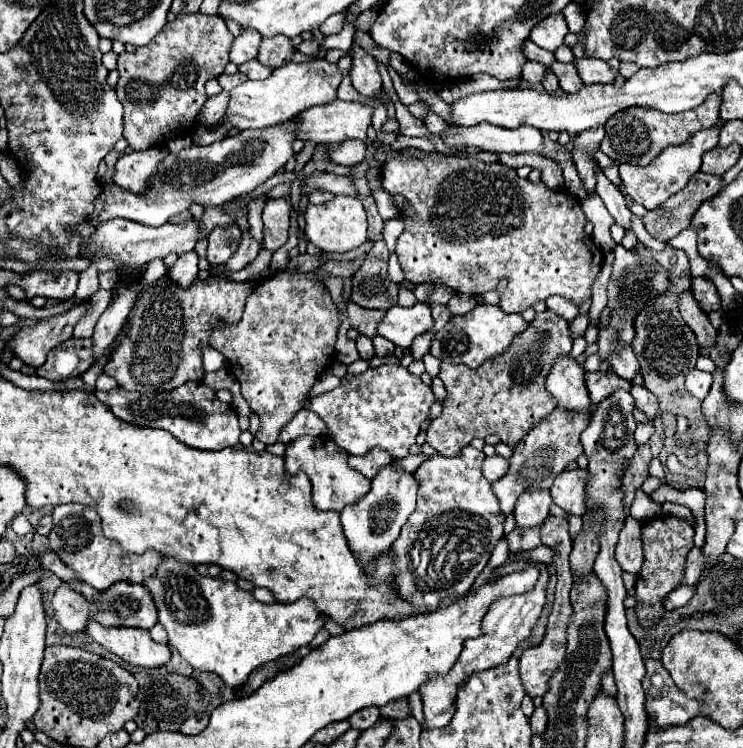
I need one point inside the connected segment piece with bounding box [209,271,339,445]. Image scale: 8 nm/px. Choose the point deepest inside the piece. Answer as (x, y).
(286, 339)

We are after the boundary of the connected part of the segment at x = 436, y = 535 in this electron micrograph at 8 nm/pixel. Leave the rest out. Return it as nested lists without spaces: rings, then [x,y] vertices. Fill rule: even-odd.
[[[467,445],[463,453],[455,457],[445,457],[437,453],[415,471],[419,483],[417,509],[407,519],[401,529],[401,535],[391,547],[397,555],[395,585],[405,601],[411,601],[413,605],[425,605],[425,609],[435,611],[443,599],[463,597],[471,589],[475,577],[487,565],[491,549],[495,545],[495,537],[497,541],[503,537],[503,517],[499,499],[493,495],[491,483],[481,473],[483,459],[483,451],[477,451],[475,447]],[[419,531],[429,531],[431,535],[431,553],[427,565],[427,585],[431,587],[425,591],[417,587],[417,577],[413,575],[413,563],[409,555],[413,543],[419,541]]]

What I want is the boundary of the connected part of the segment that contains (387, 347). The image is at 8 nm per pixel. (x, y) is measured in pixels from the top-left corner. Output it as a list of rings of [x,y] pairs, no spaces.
[[[381,335],[373,337],[373,345],[375,345],[377,357],[387,357],[387,355],[393,355],[393,351],[395,351],[395,345],[391,341],[385,341]]]

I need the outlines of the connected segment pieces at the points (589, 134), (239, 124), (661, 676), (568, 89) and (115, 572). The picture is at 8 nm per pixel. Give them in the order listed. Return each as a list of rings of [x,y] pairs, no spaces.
[[[597,127],[597,129],[589,129],[589,131],[583,131],[575,137],[575,145],[581,145],[583,149],[587,149],[589,153],[595,153],[595,149],[599,147],[601,139],[603,139],[605,131],[603,127]]]
[[[311,59],[307,63],[283,65],[263,81],[245,81],[245,85],[231,89],[227,111],[215,127],[229,127],[243,131],[243,129],[263,129],[269,125],[285,123],[309,107],[325,105],[337,99],[339,83],[341,73],[337,65],[331,65],[325,59]]]
[[[645,659],[645,711],[653,717],[657,729],[667,729],[671,725],[685,725],[693,717],[701,715],[701,703],[685,697],[671,681],[671,675],[661,661]]]
[[[555,61],[549,69],[557,75],[559,85],[561,85],[561,89],[565,93],[577,93],[583,87],[583,81],[579,79],[577,69],[575,69],[573,63],[559,63],[559,61]]]
[[[65,503],[55,507],[49,547],[61,557],[67,567],[71,567],[79,575],[79,579],[83,579],[97,591],[105,591],[119,581],[143,583],[147,577],[155,575],[157,565],[161,563],[161,555],[157,551],[145,551],[143,555],[125,553],[117,541],[103,535],[101,519],[95,509],[83,507],[79,503]]]

